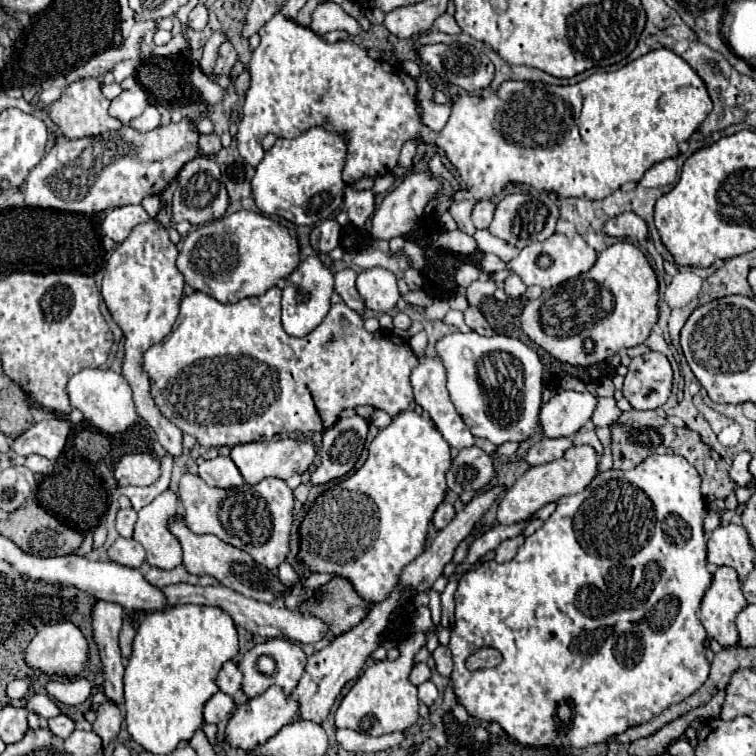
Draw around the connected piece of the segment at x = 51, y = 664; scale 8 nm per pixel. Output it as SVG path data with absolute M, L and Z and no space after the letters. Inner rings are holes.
M68 622L44 626L26 648L26 664L48 676L76 676L84 670L88 642L82 632Z

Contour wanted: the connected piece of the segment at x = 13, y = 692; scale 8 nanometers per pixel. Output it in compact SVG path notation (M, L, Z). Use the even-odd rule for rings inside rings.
M32 677L16 679L7 686L7 694L10 699L20 699L25 696L29 689Z

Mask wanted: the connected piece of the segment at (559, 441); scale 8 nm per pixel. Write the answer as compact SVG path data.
M544 436L540 442L530 446L530 450L522 456L522 460L528 462L530 466L546 464L546 462L560 458L570 446L572 446L570 438L546 438Z

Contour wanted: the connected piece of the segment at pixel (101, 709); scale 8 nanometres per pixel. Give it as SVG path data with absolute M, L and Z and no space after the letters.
M104 700L104 702L98 706L98 710L96 710L96 720L94 720L94 724L92 724L92 730L102 738L102 746L104 746L104 748L108 748L108 744L118 738L122 720L124 720L124 716L122 716L122 710L118 708L116 702Z

